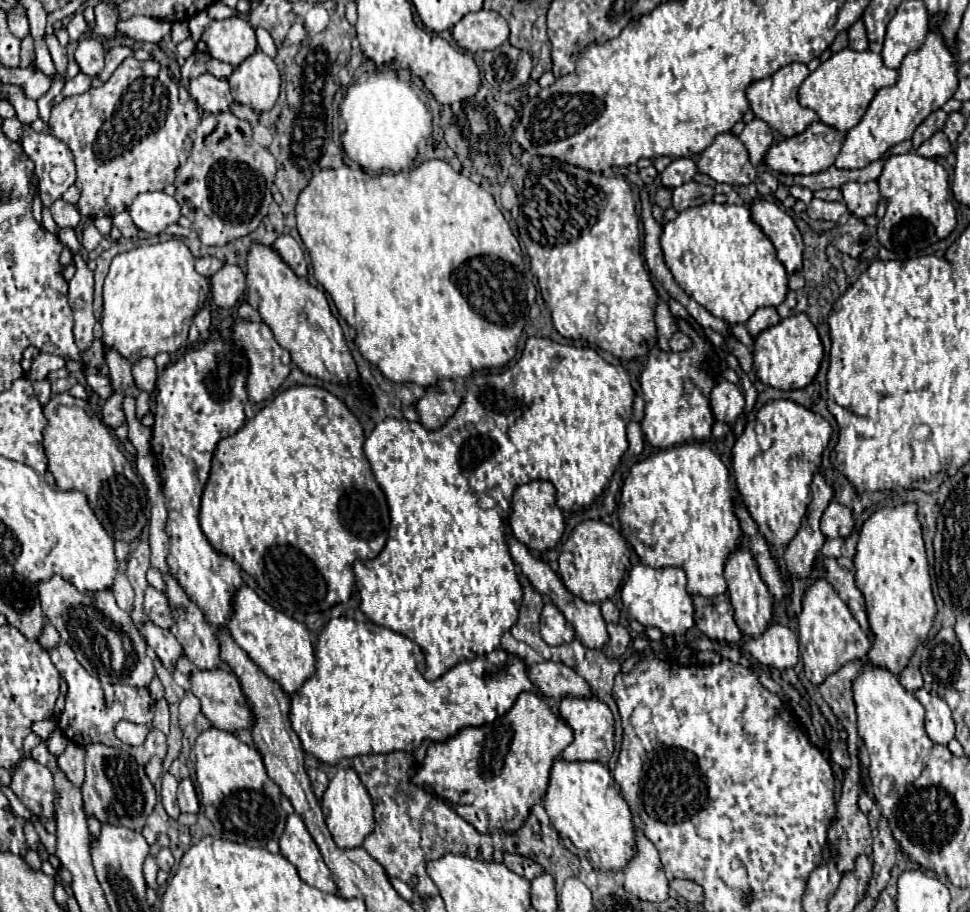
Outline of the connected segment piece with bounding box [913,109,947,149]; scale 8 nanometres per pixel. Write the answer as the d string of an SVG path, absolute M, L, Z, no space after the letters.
M943 109L933 111L933 113L917 127L917 131L913 133L913 149L917 149L923 141L927 141L933 133L941 131L943 125L945 125L945 121L947 121L947 113L945 113Z

